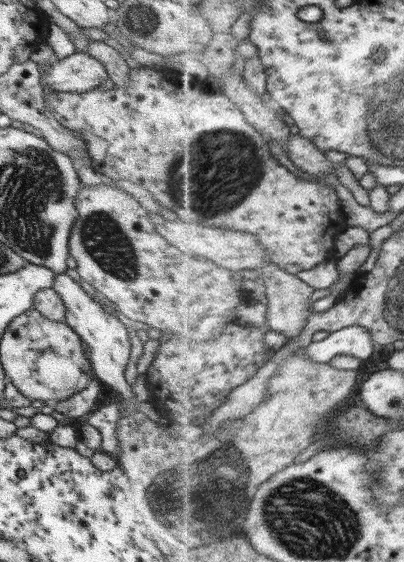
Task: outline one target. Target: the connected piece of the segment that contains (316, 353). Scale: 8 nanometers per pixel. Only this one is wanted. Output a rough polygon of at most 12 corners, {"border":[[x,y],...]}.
{"border":[[350,326],[312,342],[313,362],[331,363],[341,355],[367,360],[375,354],[371,331]]}

